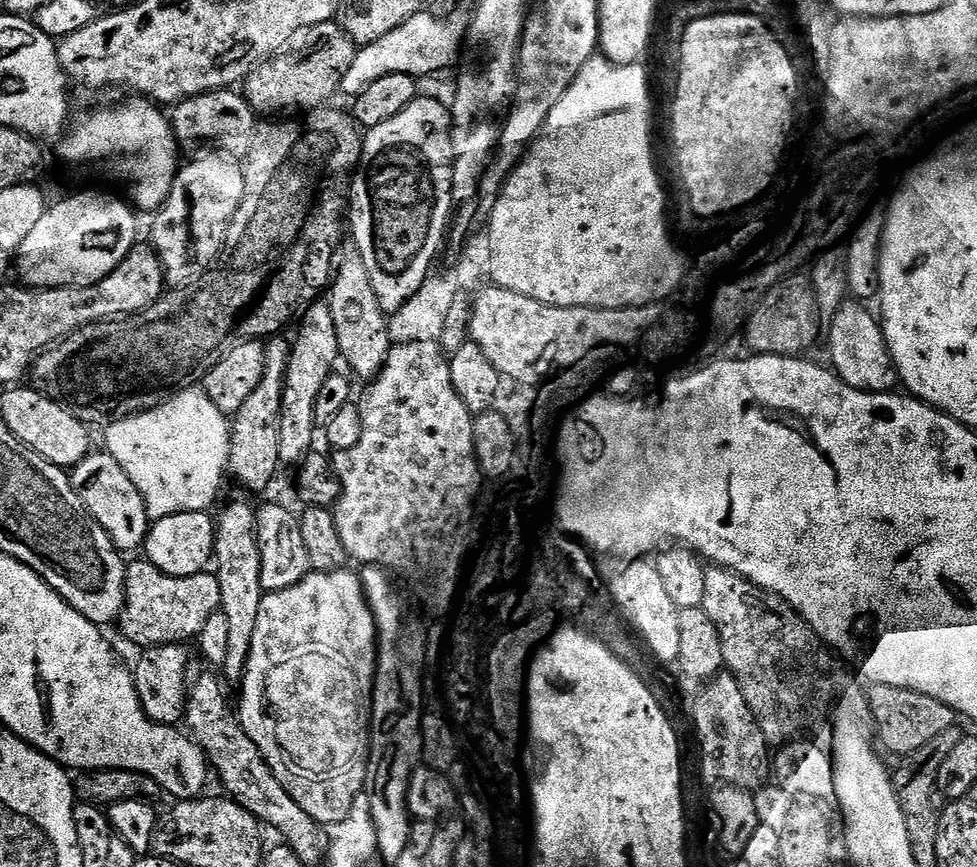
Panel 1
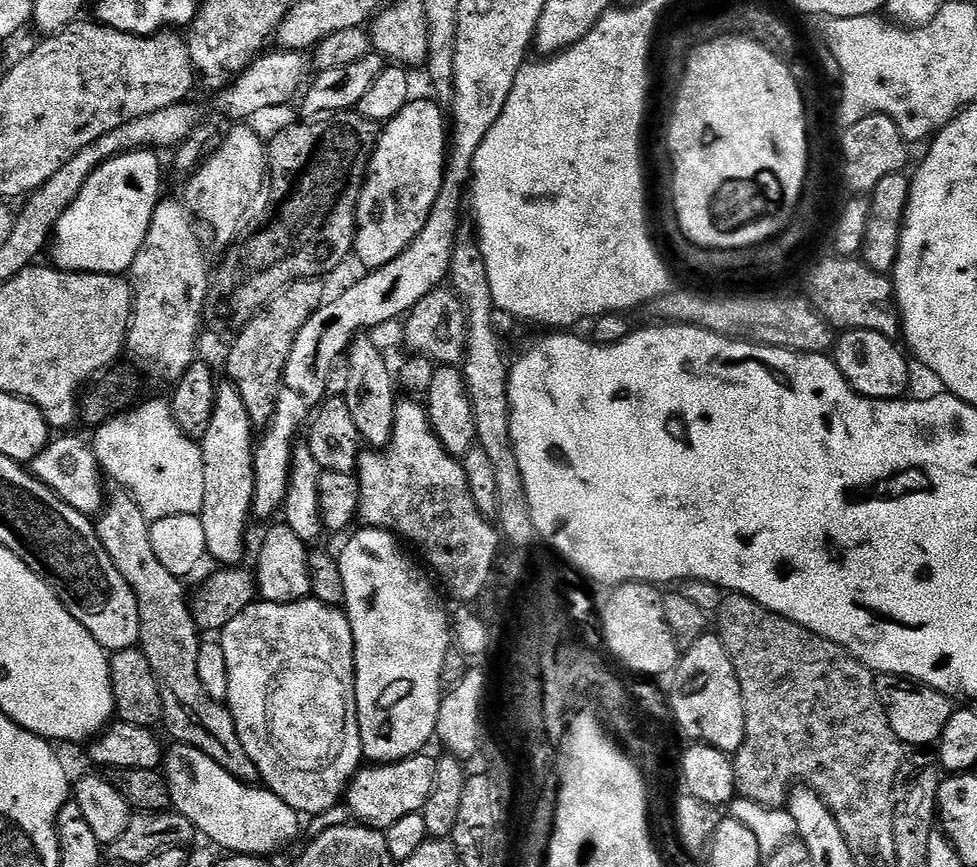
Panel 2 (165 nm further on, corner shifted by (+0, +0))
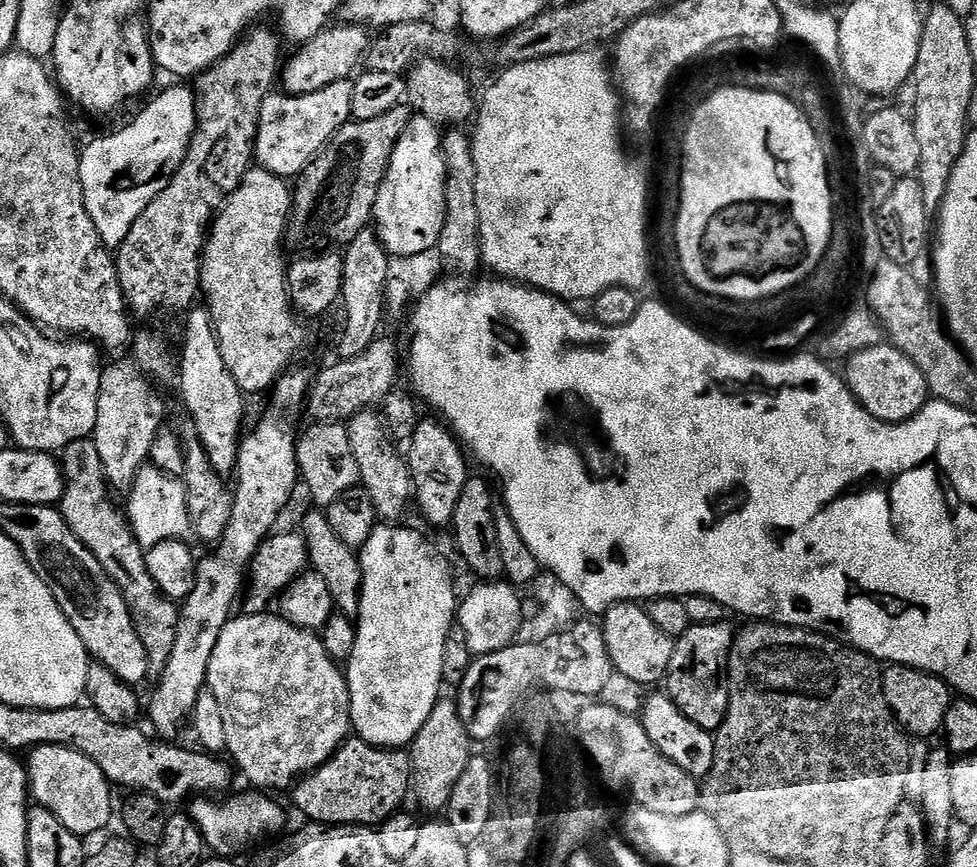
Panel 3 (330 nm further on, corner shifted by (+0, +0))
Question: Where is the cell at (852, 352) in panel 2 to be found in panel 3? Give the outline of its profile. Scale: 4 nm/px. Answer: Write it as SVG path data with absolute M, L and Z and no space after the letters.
M887 342L878 343L861 352L853 352L846 361L846 367L849 392L870 415L884 424L901 424L914 418L914 414L918 414L918 410L922 410L930 399L922 370L918 370L918 366L914 366L914 362L910 362L902 350Z

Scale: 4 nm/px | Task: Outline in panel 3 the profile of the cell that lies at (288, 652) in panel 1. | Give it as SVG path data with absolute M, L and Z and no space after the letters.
M278 614L233 615L227 626L222 630L222 635L218 637L218 646L214 646L214 654L210 654L206 688L218 700L218 706L222 714L222 726L226 726L226 752L227 755L232 755L230 757L231 763L238 769L239 775L241 772L250 783L257 784L257 786L252 786L260 790L272 790L268 788L291 789L297 778L307 776L308 773L322 767L325 761L344 745L344 741L349 739L350 733L353 731L348 682L341 665L326 654L326 646L317 633L307 632L304 628L294 626L283 620Z

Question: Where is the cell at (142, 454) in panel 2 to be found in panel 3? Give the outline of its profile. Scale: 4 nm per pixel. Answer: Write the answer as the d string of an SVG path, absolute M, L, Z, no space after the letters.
M144 466L132 479L126 499L128 499L128 508L126 504L128 522L142 549L147 550L156 548L160 544L183 541L184 535L192 532L184 486L177 477L169 476L158 468Z

